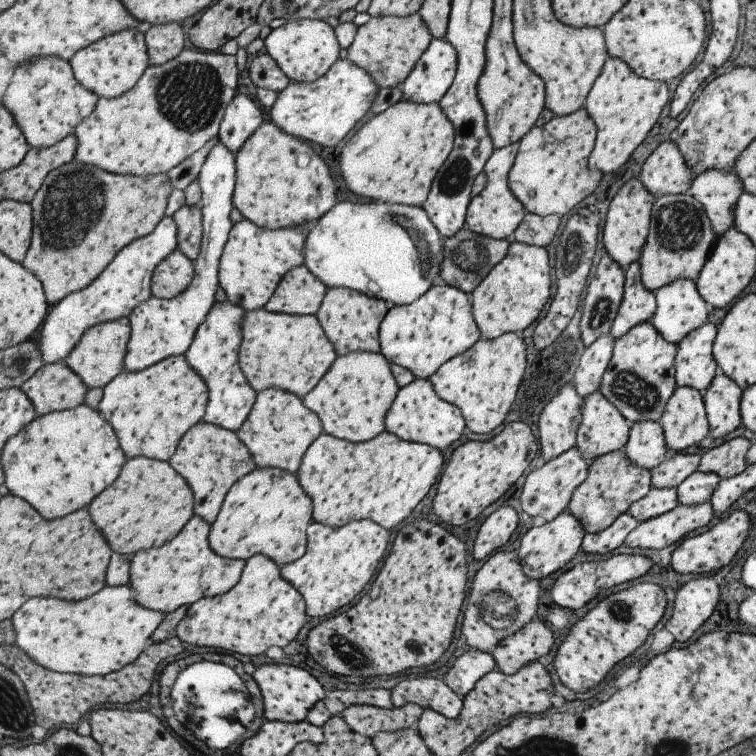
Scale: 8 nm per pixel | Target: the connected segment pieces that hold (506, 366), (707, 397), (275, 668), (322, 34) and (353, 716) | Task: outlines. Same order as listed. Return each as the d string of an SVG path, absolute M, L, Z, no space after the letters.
M507 332L495 339L480 339L471 349L445 362L430 378L436 394L462 411L467 431L490 434L511 410L526 372L526 344L520 333Z
M718 372L703 392L710 438L724 438L741 425L742 393L738 384L722 372Z
M264 664L252 674L258 683L263 700L263 713L268 721L297 723L306 720L308 711L322 700L324 691L320 682L310 672L286 664Z
M300 19L272 29L264 39L268 54L294 83L311 83L328 72L339 59L341 46L334 29L322 19Z
M414 703L383 709L372 705L352 705L343 710L345 723L358 734L373 739L380 731L397 731L416 727L423 709Z

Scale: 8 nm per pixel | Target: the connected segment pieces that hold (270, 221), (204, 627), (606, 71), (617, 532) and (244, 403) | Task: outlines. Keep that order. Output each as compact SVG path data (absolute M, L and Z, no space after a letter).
M264 121L257 129L253 132L246 142L241 146L241 149L236 153L235 156L236 165L236 184L233 192L233 206L236 207L241 213L244 219L251 220L254 224L257 224L263 229L276 230L284 227L301 226L302 223L314 224L321 216L324 216L332 208L332 176L330 176L330 166L326 166L322 162L322 158L318 156L314 150L303 142L301 139L288 134L287 132L281 131L276 124Z
M254 555L245 561L240 580L226 593L202 597L188 606L185 617L175 628L182 642L220 648L234 654L264 654L270 646L288 646L306 624L307 606L303 596L286 582L271 558Z
M609 56L585 100L584 107L597 126L588 168L608 174L626 164L632 152L646 140L664 106L670 101L668 82L638 76L624 60Z
M624 513L603 531L585 533L581 542L582 552L586 554L610 554L612 550L625 543L626 537L639 525L630 514Z
M228 299L215 301L206 320L196 330L184 356L189 365L207 384L209 399L202 421L237 432L250 414L257 392L249 385L239 365L239 348L243 339L242 325L246 311Z

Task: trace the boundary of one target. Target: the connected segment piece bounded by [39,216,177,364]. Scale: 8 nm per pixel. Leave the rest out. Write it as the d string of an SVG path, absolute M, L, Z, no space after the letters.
M173 216L162 218L158 226L146 236L130 241L118 254L114 260L97 276L86 288L73 292L59 300L55 305L51 306L47 317L45 318L39 338L39 348L43 356L43 364L57 363L64 361L70 351L76 346L81 336L94 325L105 323L128 317L129 314L145 300L148 300L153 294L151 291L151 278L154 269L160 264L172 251L177 248L177 226Z

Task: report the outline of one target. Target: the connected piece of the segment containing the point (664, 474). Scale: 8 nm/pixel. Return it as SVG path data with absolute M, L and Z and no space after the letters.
M679 452L669 460L662 461L651 471L651 486L663 489L664 487L676 488L682 484L694 471L699 470L701 455Z

